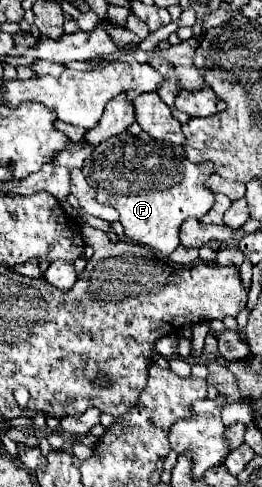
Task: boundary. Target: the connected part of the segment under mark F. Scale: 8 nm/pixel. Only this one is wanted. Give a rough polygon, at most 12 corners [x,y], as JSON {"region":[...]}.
{"region":[[147,132],[99,144],[83,174],[127,242],[163,256],[215,202],[209,162]]}

